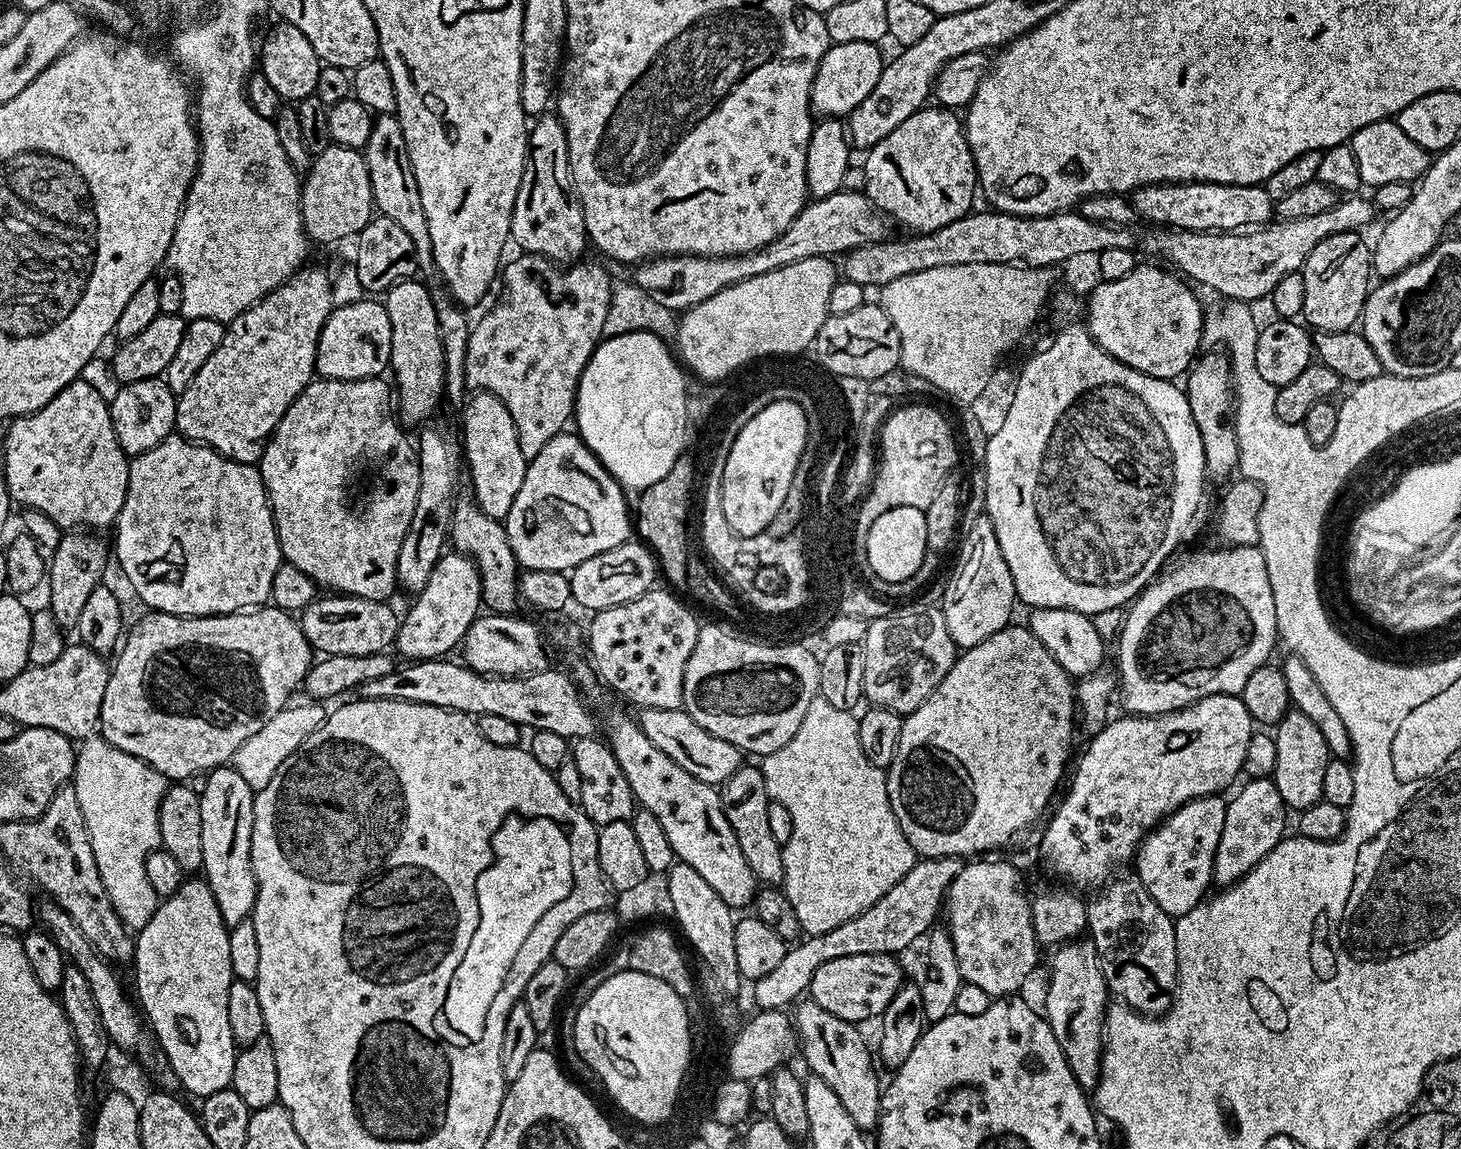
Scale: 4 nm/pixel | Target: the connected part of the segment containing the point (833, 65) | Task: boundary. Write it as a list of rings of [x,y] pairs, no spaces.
[[[842,42],[832,44],[818,66],[818,74],[812,83],[812,111],[820,118],[844,118],[853,112],[874,90],[886,63],[886,56],[880,53],[880,44],[870,42]]]

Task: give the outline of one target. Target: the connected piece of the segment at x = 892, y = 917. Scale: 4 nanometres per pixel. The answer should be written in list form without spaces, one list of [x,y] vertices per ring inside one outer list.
[[[938,856],[919,859],[916,864],[874,904],[862,914],[821,935],[808,936],[789,947],[777,969],[753,983],[754,998],[759,1009],[775,1011],[795,1003],[810,987],[818,967],[836,958],[853,954],[900,954],[920,936],[929,933],[942,910],[949,885],[965,865],[960,856]]]

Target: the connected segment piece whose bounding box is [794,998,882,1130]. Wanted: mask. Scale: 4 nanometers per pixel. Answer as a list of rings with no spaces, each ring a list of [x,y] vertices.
[[[811,998],[801,999],[794,1009],[798,1048],[802,1056],[804,1052],[809,1068],[807,1071],[822,1078],[822,1082],[826,1082],[826,1086],[838,1094],[842,1106],[846,1106],[846,1114],[850,1114],[850,1118],[854,1118],[862,1130],[875,1129],[880,1123],[882,1080],[880,1084],[876,1077],[873,1049],[872,1052],[868,1049],[863,1034],[859,1032],[861,1029],[849,1020],[830,1014],[830,1010],[822,1010],[822,1006],[815,1004]]]

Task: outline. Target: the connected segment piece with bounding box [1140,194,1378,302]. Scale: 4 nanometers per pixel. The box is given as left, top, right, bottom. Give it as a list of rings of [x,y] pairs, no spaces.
[[[1352,194],[1337,199],[1336,204],[1323,214],[1293,220],[1277,219],[1255,230],[1191,232],[1181,228],[1156,226],[1148,230],[1152,232],[1146,233],[1140,244],[1150,255],[1157,256],[1152,258],[1165,260],[1160,261],[1165,265],[1173,264],[1168,266],[1189,281],[1197,280],[1198,283],[1213,288],[1217,297],[1255,302],[1263,296],[1264,299],[1271,297],[1274,286],[1278,286],[1286,274],[1301,271],[1306,258],[1310,258],[1310,250],[1314,250],[1322,238],[1343,232],[1360,232],[1377,216],[1376,205],[1367,195]]]

